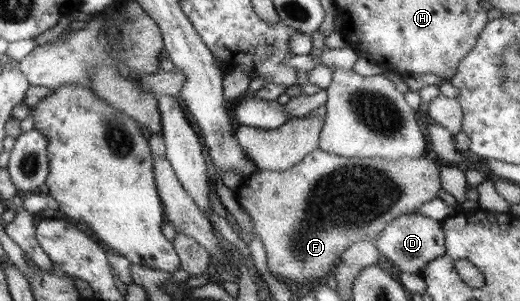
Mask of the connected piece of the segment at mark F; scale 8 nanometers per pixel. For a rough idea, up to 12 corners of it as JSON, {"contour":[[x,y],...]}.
{"contour":[[316,148],[235,198],[274,276],[340,254],[441,190],[425,157]]}

